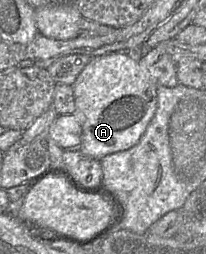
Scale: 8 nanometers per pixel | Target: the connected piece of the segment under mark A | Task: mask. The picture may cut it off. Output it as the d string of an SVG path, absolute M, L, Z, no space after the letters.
M126 52L92 57L72 87L75 98L74 115L82 127L82 140L78 149L84 155L96 160L135 146L144 134L157 108L158 85L148 71L139 65L139 58Z

